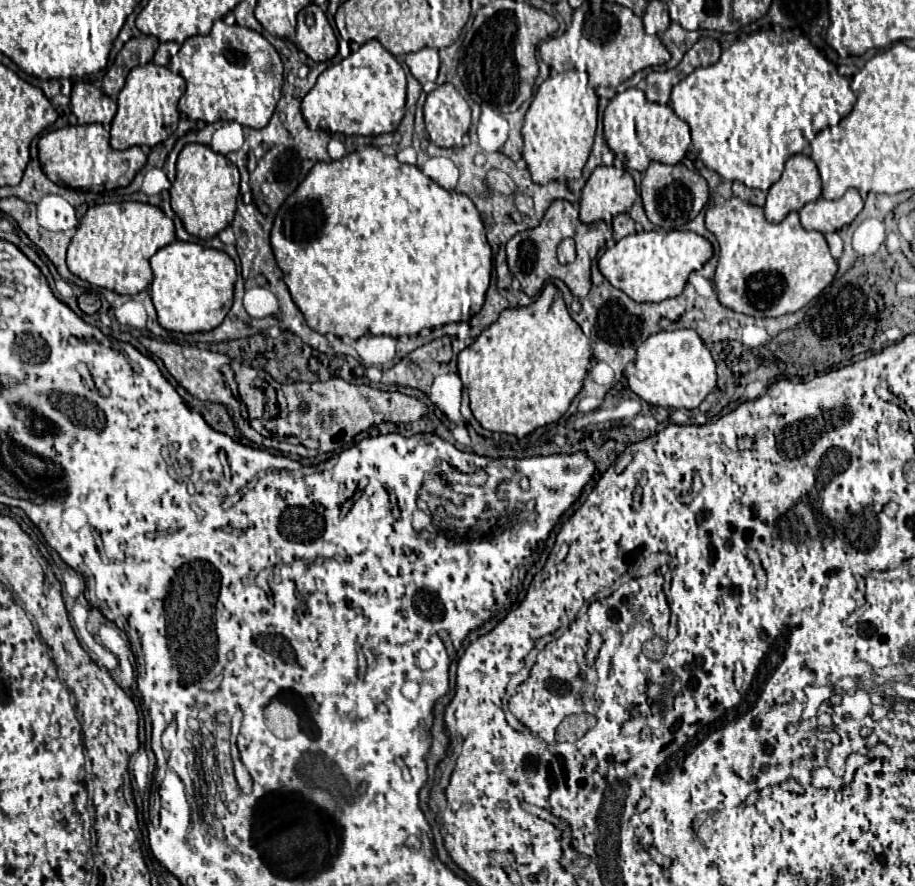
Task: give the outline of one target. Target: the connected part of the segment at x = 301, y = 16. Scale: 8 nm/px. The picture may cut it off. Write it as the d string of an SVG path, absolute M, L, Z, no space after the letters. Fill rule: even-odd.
M309 4L297 14L295 44L315 62L331 60L337 54L335 32L319 6Z

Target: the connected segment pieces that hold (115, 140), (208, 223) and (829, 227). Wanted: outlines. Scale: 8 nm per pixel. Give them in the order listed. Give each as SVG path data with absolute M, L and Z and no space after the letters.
M153 62L145 66L137 66L129 72L127 82L117 98L119 110L111 124L111 146L115 150L127 150L131 146L157 146L165 142L179 124L177 102L185 90L185 80L171 72L167 66L157 66Z
M191 144L191 146L185 146L177 158L177 178L169 192L171 192L171 208L181 218L185 230L201 240L207 240L217 236L223 228L227 228L233 222L233 216L237 210L237 196L239 196L239 170L225 156L209 150L209 146Z
M851 188L839 200L819 198L815 202L805 204L799 210L799 216L801 216L801 226L805 230L817 230L825 234L825 232L837 232L845 224L851 224L861 210L863 210L863 200L859 192Z

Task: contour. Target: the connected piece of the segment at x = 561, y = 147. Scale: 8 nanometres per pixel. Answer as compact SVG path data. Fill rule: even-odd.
M569 70L547 78L533 96L533 102L525 114L523 124L523 160L531 172L535 184L547 184L551 180L575 180L581 178L583 166L591 154L597 128L597 94L589 88L587 74Z

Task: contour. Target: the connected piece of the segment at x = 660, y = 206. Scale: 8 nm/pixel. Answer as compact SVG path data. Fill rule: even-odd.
M651 162L649 168L643 172L641 198L643 198L647 218L655 226L663 230L679 230L689 220L693 220L703 210L703 206L709 202L709 186L703 176L699 176L697 172L691 172L683 164L667 166L667 164Z

